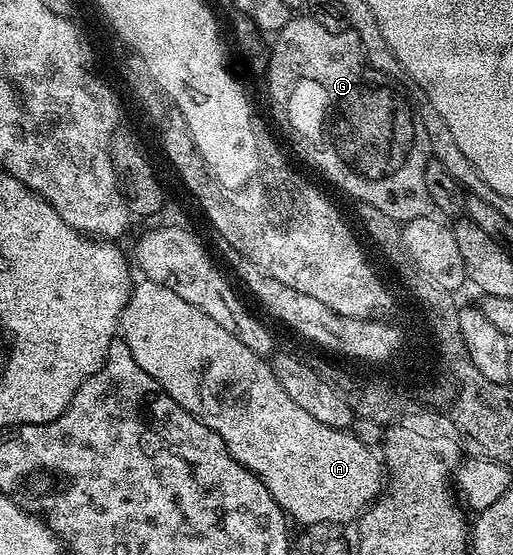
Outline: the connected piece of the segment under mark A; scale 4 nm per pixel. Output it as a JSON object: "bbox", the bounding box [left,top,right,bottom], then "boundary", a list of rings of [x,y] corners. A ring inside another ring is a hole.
{"bbox":[119,280,387,528],"boundary":[[[152,280],[141,281],[145,282],[138,281],[132,287],[119,327],[120,337],[124,338],[127,348],[131,348],[131,356],[135,356],[135,364],[155,379],[175,404],[194,414],[225,441],[233,459],[265,485],[286,519],[293,521],[294,518],[302,528],[324,522],[346,524],[381,497],[387,486],[387,466],[374,447],[363,444],[363,440],[349,430],[319,424],[315,416],[299,408],[299,404],[283,392],[272,365],[262,355],[251,352],[251,348],[235,340],[227,328],[215,324],[207,312],[199,312],[195,304],[187,304],[187,300],[171,292],[171,288]]]}

